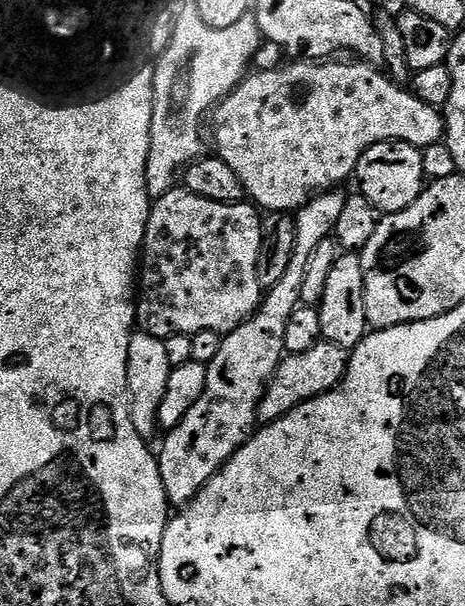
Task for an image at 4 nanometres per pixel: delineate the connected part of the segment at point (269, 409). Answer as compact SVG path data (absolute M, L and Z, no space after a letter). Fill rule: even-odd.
M326 341L313 345L313 349L305 353L287 355L280 361L278 369L275 370L275 376L267 384L267 392L259 402L259 423L266 425L277 421L293 409L297 409L297 405L316 399L327 391L335 390L347 376L348 358L348 352L344 348Z

